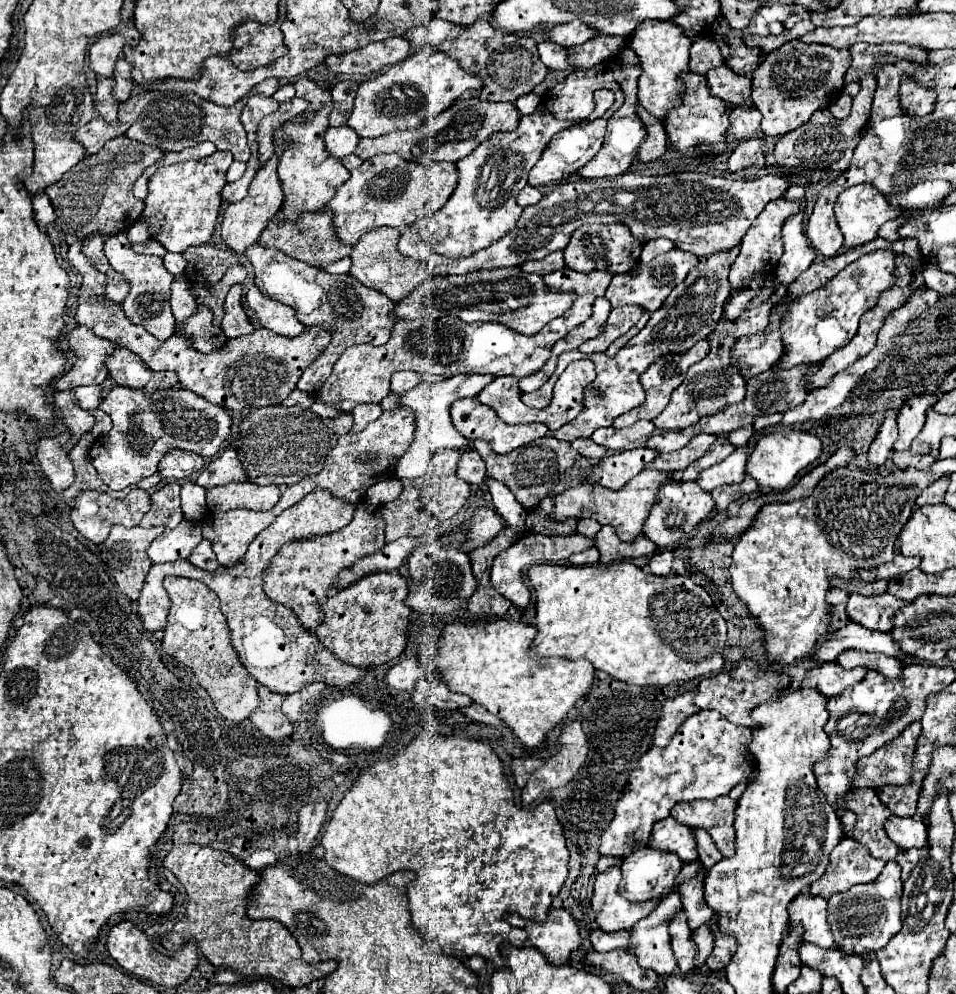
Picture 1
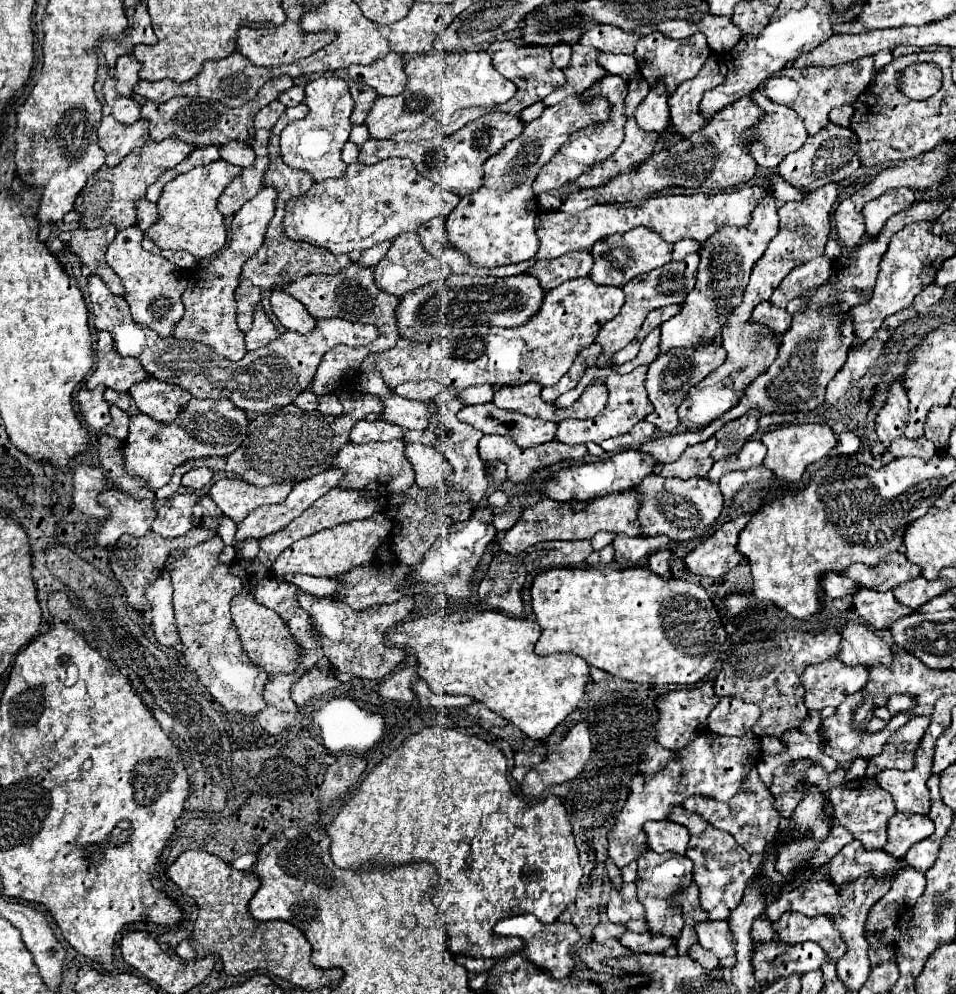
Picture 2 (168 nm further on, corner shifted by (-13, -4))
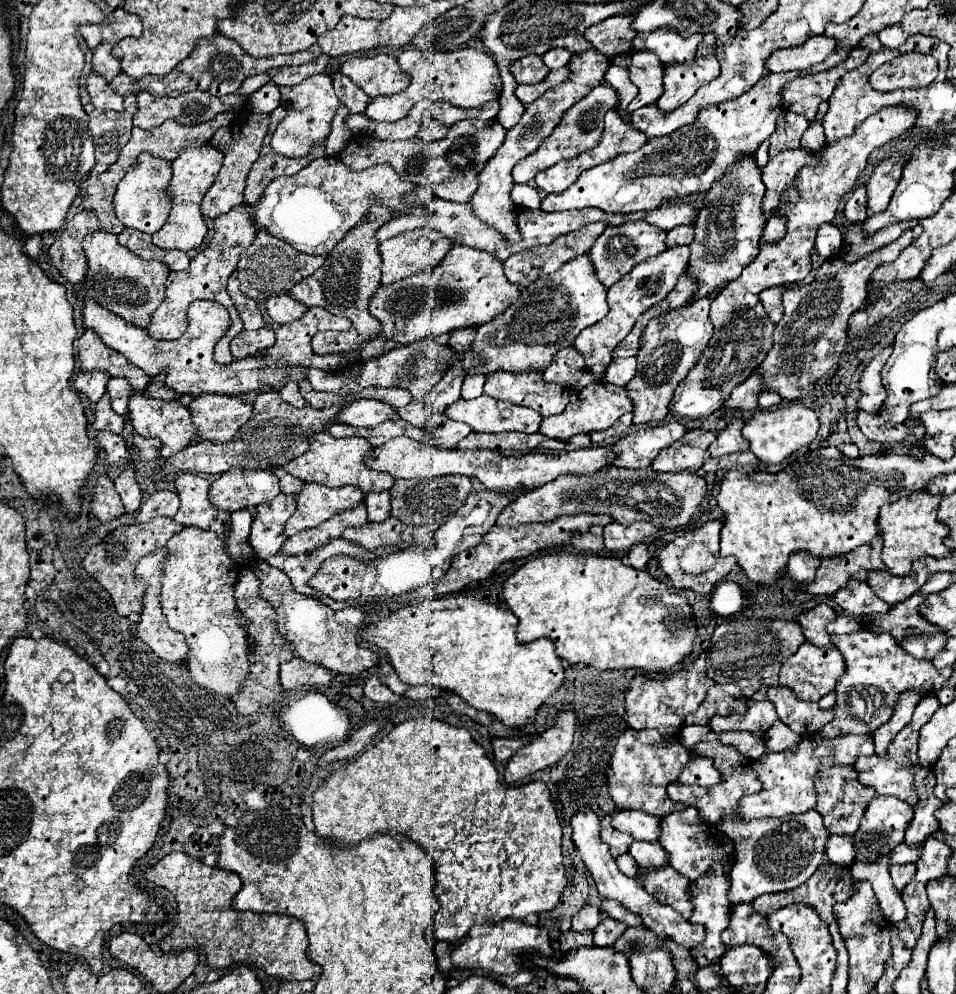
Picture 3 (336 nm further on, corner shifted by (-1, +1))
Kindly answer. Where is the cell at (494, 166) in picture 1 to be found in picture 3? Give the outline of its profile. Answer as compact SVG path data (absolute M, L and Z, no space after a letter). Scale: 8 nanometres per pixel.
M597 50L573 54L573 58L569 62L571 78L567 82L547 90L541 98L537 98L535 102L531 102L527 106L521 120L511 130L507 130L507 138L505 138L503 146L495 152L495 156L489 160L489 164L483 166L483 172L479 172L479 176L477 176L479 186L469 200L469 206L479 220L483 220L485 224L489 224L491 228L495 228L497 232L503 234L505 244L517 244L521 240L519 226L515 224L515 216L519 212L519 206L511 198L511 190L515 186L511 172L513 172L515 164L519 164L521 160L531 156L543 144L543 140L551 136L551 132L559 126L565 110L569 110L573 104L583 100L583 96L587 96L595 86L599 86L603 82L607 66L609 66L609 58Z

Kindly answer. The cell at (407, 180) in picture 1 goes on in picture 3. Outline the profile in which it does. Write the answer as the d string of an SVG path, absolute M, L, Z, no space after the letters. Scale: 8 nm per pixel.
M323 156L323 158L315 158L307 168L303 168L295 176L275 178L265 188L259 204L255 204L251 208L251 214L253 214L253 220L255 220L257 228L269 230L279 240L289 242L295 250L299 250L303 254L315 254L315 256L321 254L321 256L325 256L335 248L335 244L339 244L339 240L343 240L343 236L349 230L353 230L357 224L363 222L363 218L367 216L371 206L383 204L385 208L391 208L397 214L413 212L415 202L407 200L407 196L413 190L415 190L415 184L407 184L405 180L399 180L397 172L389 164L375 164L371 168L365 168L363 172L355 172L355 170L347 168L345 164L341 164L339 158Z

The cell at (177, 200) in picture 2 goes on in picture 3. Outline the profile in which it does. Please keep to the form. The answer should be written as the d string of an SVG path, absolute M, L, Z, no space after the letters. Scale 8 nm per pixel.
M209 144L187 148L179 154L179 158L173 162L173 176L167 186L167 196L171 200L171 214L161 230L153 234L153 244L159 248L179 248L179 250L195 250L205 242L207 236L207 224L201 214L201 200L205 192L211 188L219 168L223 164L223 152L215 150Z

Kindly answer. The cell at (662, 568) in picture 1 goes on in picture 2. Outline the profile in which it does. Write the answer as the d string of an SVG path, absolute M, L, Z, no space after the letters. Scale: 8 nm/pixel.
M657 551L649 557L647 567L655 573L655 575L665 575L669 577L669 551Z

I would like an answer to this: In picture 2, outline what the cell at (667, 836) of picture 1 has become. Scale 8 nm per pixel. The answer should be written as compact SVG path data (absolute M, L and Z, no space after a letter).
M647 821L643 825L643 833L647 835L647 843L655 853L679 853L683 855L687 849L689 833L683 825L673 823L673 821Z

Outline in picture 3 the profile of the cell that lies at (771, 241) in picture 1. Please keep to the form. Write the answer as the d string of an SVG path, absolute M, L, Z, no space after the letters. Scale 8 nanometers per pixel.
M893 106L879 110L875 116L869 116L863 124L859 124L853 136L827 144L819 166L803 168L793 184L783 190L781 204L773 214L783 212L783 216L787 216L787 232L779 242L763 242L759 246L757 258L747 264L747 268L743 268L743 274L735 282L727 284L727 288L723 288L711 302L709 320L715 328L715 334L695 368L691 368L687 378L675 388L675 396L669 404L669 412L673 416L703 418L713 414L723 406L731 390L755 372L755 368L763 362L765 354L773 346L771 336L775 328L759 302L759 292L771 286L801 282L811 272L811 248L817 228L833 220L841 196L853 190L859 172L867 164L869 154L889 140L905 134L905 130L913 126L913 122L915 112L911 108Z

